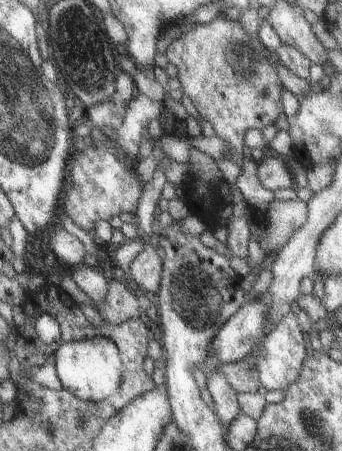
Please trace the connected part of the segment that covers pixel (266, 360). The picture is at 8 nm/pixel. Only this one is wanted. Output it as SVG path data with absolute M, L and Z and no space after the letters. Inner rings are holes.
M291 312L287 313L280 321L265 335L261 342L258 354L256 355L255 366L258 372L258 381L266 390L285 390L292 382L295 382L304 360L305 340L298 330L296 316Z

